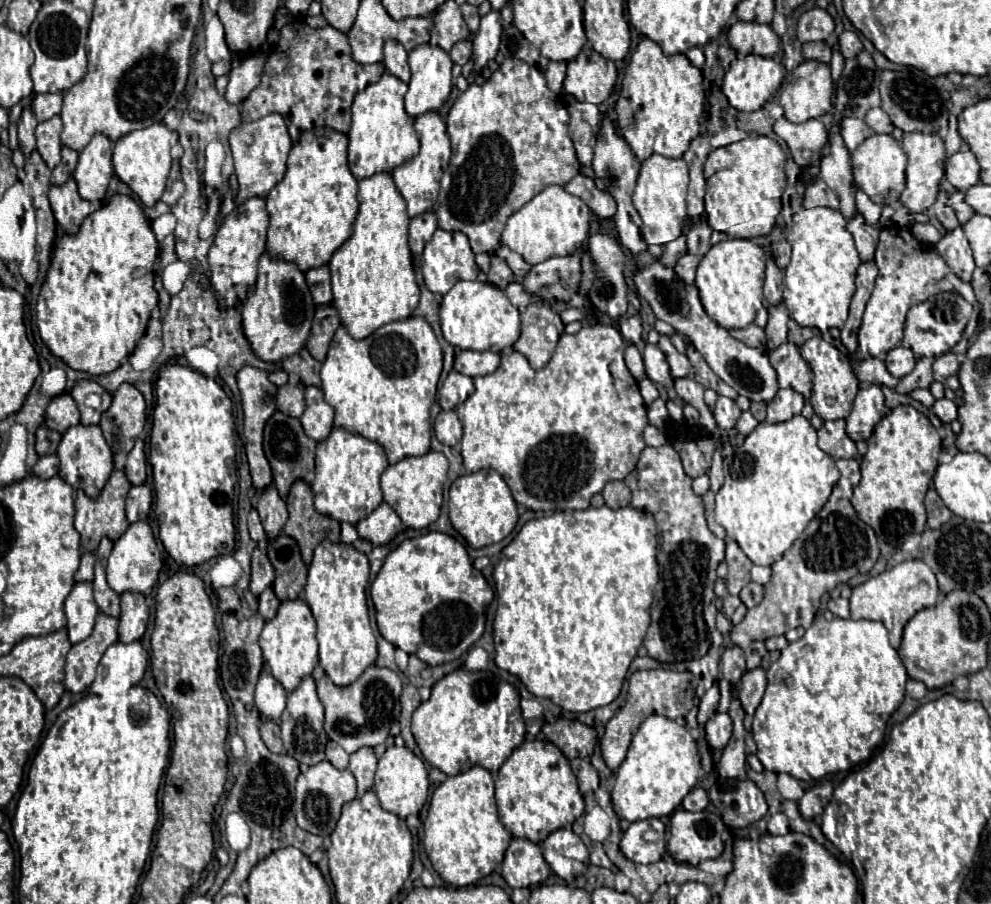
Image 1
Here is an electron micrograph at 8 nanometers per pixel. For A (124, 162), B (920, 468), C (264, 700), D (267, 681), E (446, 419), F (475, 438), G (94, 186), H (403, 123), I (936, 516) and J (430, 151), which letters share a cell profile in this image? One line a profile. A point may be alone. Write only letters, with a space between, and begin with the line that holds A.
A
B
C D
E
F
G
H
I
J

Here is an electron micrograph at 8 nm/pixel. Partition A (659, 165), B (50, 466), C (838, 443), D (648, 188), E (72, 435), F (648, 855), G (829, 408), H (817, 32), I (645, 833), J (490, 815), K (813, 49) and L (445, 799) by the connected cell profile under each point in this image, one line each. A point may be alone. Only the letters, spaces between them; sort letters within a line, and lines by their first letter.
A D
B
C
E
F I
G
H
J L
K

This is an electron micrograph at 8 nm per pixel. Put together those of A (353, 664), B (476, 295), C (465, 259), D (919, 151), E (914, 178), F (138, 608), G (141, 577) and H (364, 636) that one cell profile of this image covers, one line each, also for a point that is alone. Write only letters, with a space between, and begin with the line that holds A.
A H
B
C
D E
F
G

